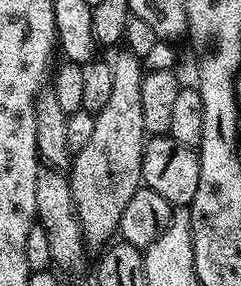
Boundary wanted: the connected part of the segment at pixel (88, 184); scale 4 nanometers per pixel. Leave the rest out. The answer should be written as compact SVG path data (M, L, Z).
M126 48L121 49L117 58L111 59L114 72L114 84L110 91L110 101L94 116L94 133L90 141L79 150L70 162L68 186L72 189L73 208L80 223L80 235L90 247L104 248L117 237L122 220L122 211L126 209L130 196L142 185L142 156L146 135L142 124L142 80L144 70L142 59Z

